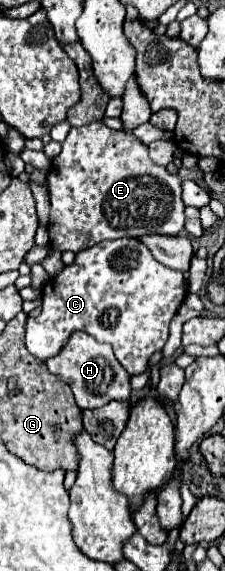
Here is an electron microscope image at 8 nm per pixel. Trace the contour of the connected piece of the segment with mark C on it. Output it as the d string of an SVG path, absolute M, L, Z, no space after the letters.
M139 239L97 243L79 251L75 261L43 287L41 313L27 321L27 349L45 361L61 351L73 331L85 331L99 343L109 343L129 375L139 375L147 369L149 357L167 343L169 323L185 295L183 273L155 261Z

